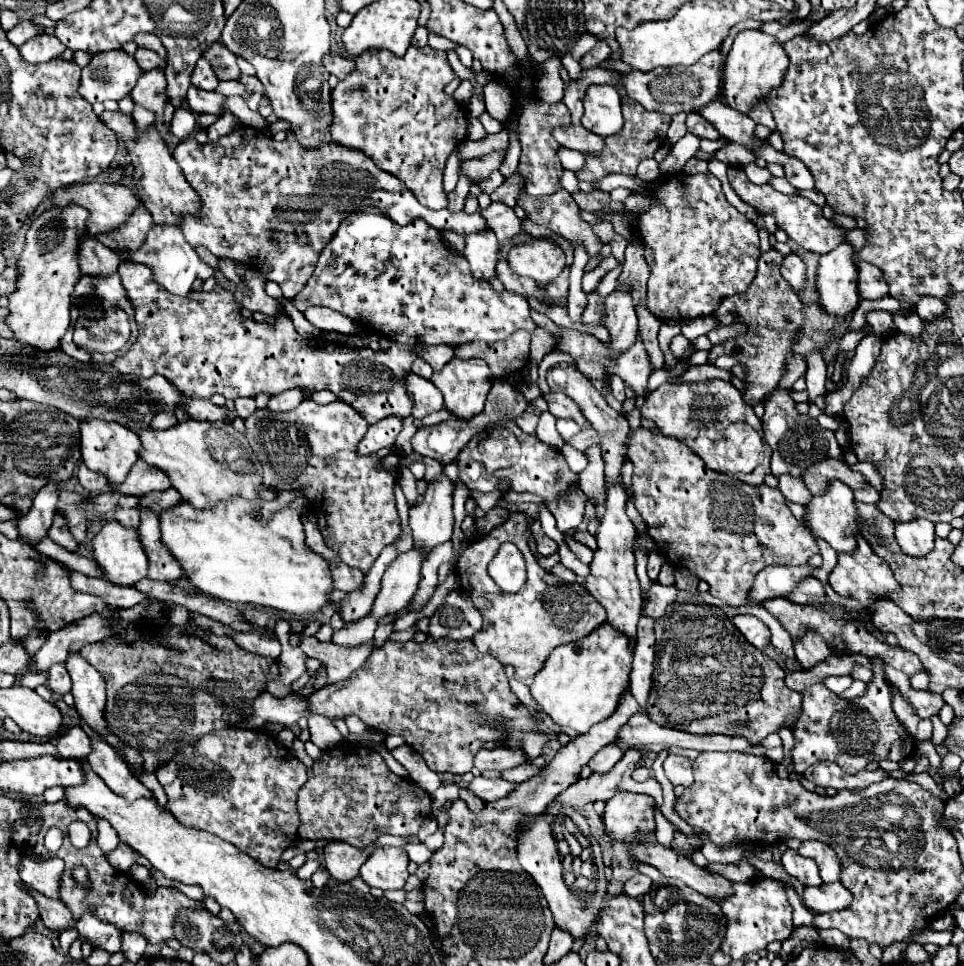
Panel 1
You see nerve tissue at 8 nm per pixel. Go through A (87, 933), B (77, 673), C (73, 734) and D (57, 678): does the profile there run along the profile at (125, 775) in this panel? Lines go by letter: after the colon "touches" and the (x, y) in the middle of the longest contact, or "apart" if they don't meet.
A: apart
B: touches (127, 765)
C: touches (91, 748)
D: apart

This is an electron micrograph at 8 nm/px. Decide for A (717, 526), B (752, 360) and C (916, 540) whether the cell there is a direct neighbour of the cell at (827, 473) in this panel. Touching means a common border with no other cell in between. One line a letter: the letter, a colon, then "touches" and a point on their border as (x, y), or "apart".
A: apart
B: apart
C: apart

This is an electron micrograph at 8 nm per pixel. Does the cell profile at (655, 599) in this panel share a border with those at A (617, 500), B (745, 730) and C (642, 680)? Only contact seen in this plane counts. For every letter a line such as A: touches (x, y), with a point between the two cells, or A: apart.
A: touches (642, 604)
B: touches (665, 611)
C: touches (648, 616)

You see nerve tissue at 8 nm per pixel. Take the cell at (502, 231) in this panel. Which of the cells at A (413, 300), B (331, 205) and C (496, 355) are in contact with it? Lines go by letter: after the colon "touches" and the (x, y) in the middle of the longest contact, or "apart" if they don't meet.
A: apart
B: touches (484, 217)
C: apart

